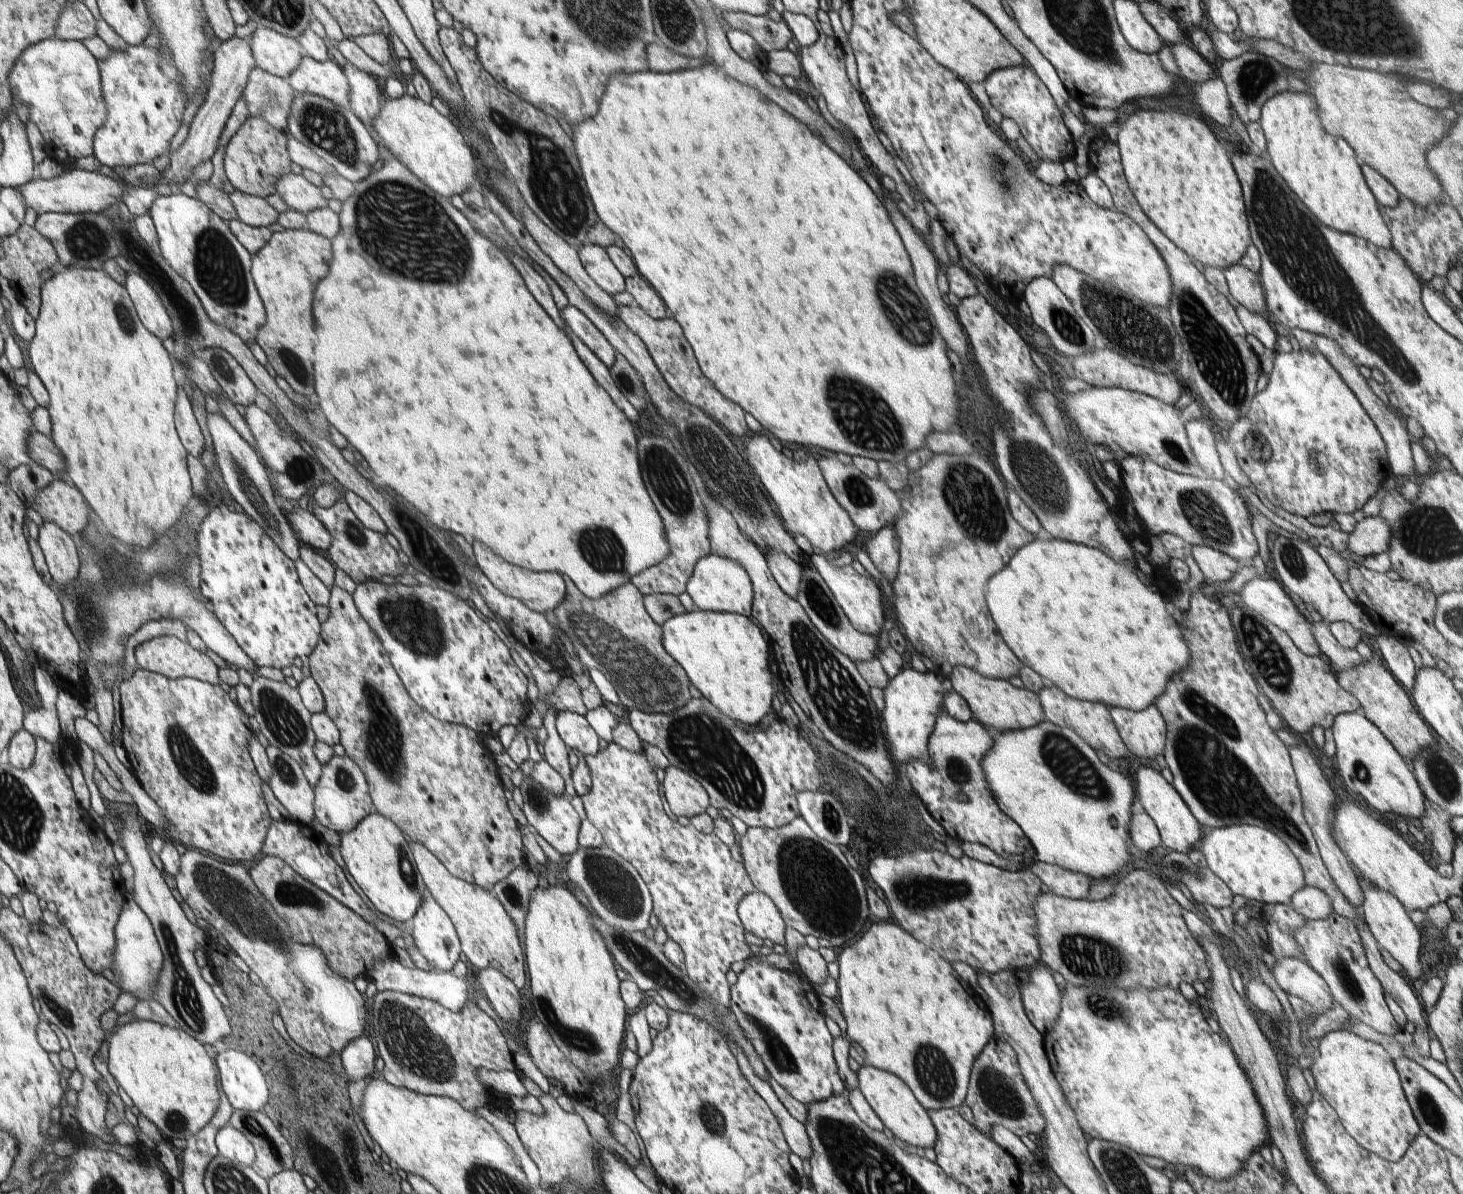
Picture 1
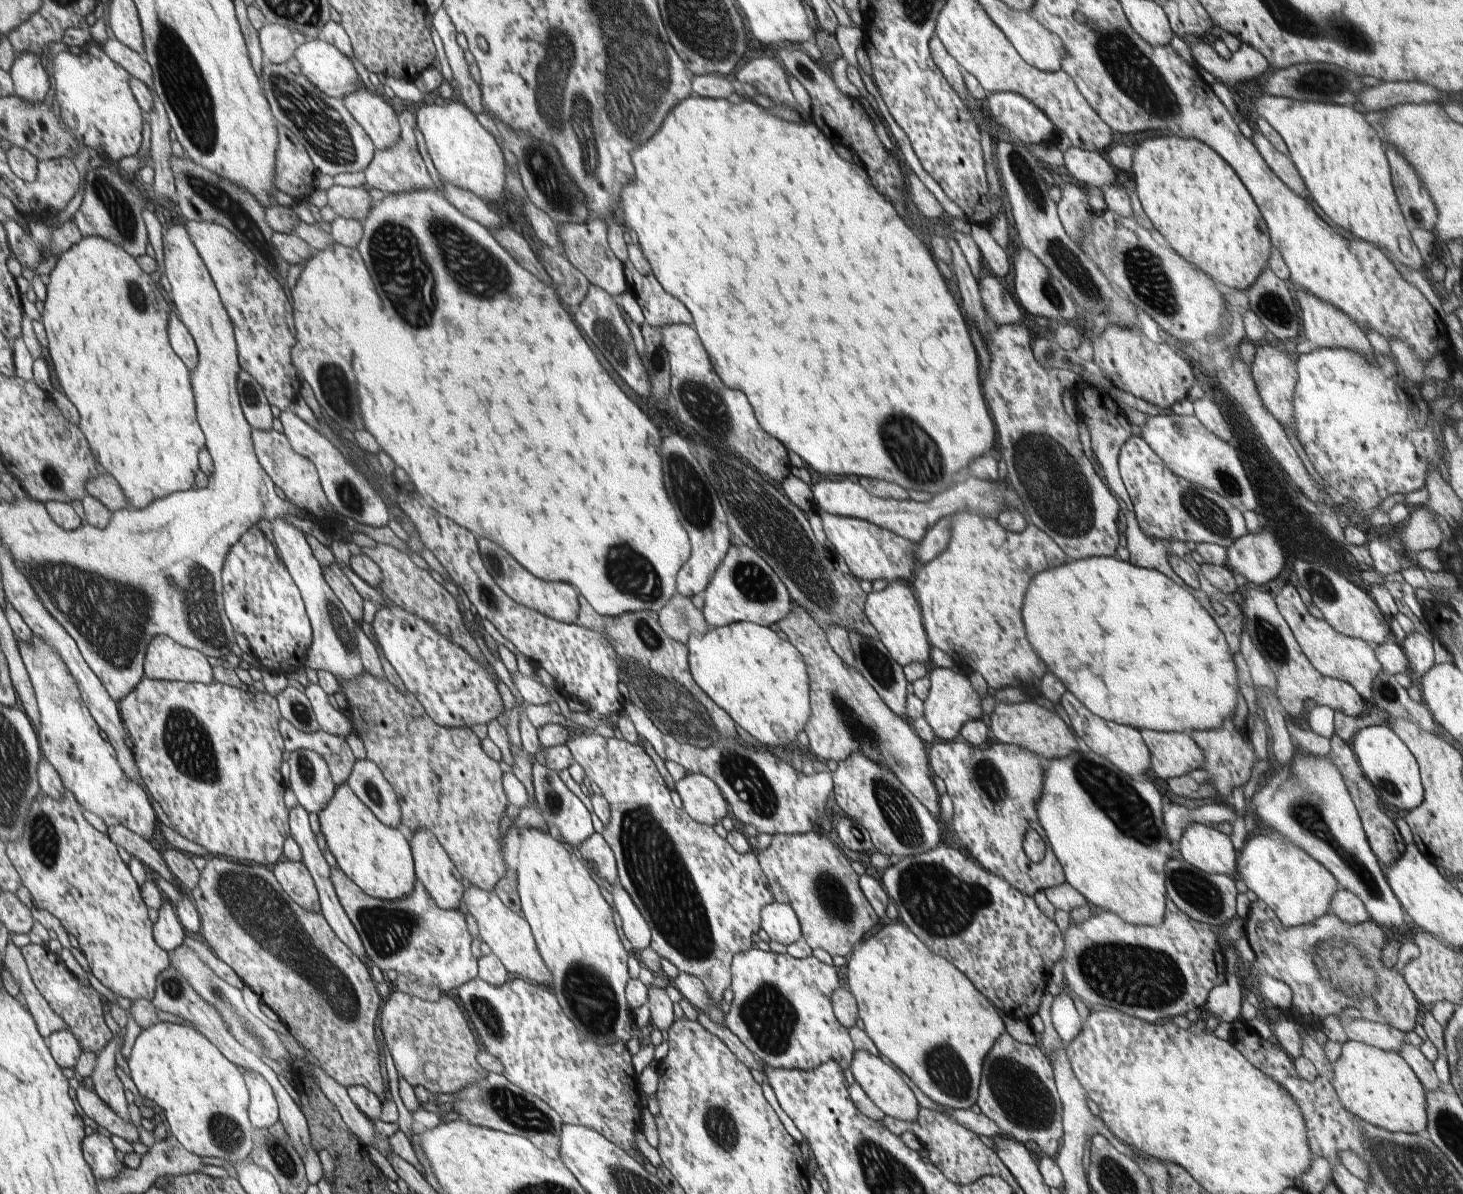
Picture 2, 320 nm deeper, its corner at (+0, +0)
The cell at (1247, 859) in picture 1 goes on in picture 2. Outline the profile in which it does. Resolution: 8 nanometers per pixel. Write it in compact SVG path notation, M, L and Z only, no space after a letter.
M1276 834L1253 836L1246 841L1244 849L1237 855L1237 872L1237 879L1244 880L1258 899L1273 908L1285 927L1310 924L1330 914L1333 896L1341 887L1323 864Z

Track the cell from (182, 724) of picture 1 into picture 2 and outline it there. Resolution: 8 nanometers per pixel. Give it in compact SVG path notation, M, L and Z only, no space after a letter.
M144 677L129 695L119 700L118 704L127 731L134 743L133 753L143 776L143 782L147 785L152 796L160 803L162 810L170 818L174 828L180 832L179 834L190 840L190 842L204 846L214 856L263 864L265 867L275 866L276 862L280 861L280 856L282 856L282 842L288 840L291 836L291 830L288 828L288 808L286 808L286 804L282 804L280 764L282 764L285 739L279 729L279 723L284 717L281 715L277 696L271 696L269 693L260 691L255 691L250 696L248 688L236 688L234 685L224 684L220 681L204 684Z

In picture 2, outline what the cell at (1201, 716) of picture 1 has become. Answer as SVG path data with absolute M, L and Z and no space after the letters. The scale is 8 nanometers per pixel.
M1225 721L1221 729L1209 731L1192 731L1190 736L1205 754L1205 765L1202 769L1208 771L1212 776L1217 788L1219 799L1231 801L1232 789L1235 786L1246 784L1252 774L1255 763L1255 753L1248 735L1247 729L1236 732L1232 721Z

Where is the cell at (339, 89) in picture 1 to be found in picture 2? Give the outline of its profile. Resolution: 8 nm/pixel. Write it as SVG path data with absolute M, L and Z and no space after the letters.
M361 86L342 100L346 108L353 113L354 120L372 137L379 151L392 149L401 140L399 116L396 116L390 104L380 98L380 94L370 94L370 90Z

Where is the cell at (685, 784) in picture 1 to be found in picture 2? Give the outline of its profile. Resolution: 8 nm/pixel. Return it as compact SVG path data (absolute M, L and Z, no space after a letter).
M702 773L687 774L675 784L683 809L695 821L705 825L718 824L730 815L729 804L718 785Z

